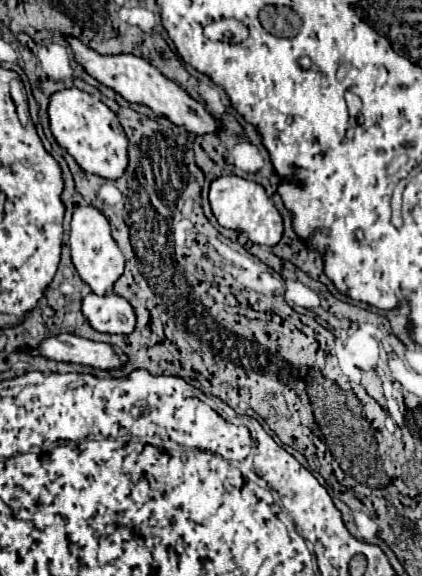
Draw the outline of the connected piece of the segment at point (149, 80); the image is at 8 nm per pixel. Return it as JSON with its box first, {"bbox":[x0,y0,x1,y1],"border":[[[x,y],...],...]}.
{"bbox":[68,37,220,135],"border":[[[68,37],[68,43],[74,51],[76,61],[100,83],[104,83],[106,87],[114,89],[116,93],[120,93],[126,101],[130,103],[144,103],[148,105],[156,115],[170,119],[174,125],[184,125],[188,131],[196,133],[196,135],[216,135],[220,131],[220,123],[216,117],[212,117],[208,113],[208,109],[192,99],[176,81],[170,81],[168,77],[164,77],[156,67],[152,67],[146,59],[136,57],[136,55],[98,55],[96,51],[92,51],[90,47],[84,47],[78,39]]]}

